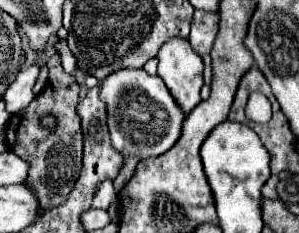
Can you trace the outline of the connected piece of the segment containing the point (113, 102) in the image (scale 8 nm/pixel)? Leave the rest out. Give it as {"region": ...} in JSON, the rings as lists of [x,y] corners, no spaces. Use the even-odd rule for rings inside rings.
{"region":[[[120,69],[120,71],[114,71],[112,75],[108,75],[106,79],[102,79],[100,81],[100,99],[104,99],[104,105],[108,107],[108,131],[110,131],[112,147],[124,157],[124,165],[122,165],[118,177],[114,179],[116,193],[120,193],[124,189],[124,183],[128,183],[132,179],[140,161],[144,161],[146,157],[158,157],[158,155],[166,153],[178,141],[180,127],[182,127],[182,121],[186,115],[180,111],[180,107],[176,105],[176,101],[164,87],[164,81],[160,77],[150,77],[144,69]]]}

